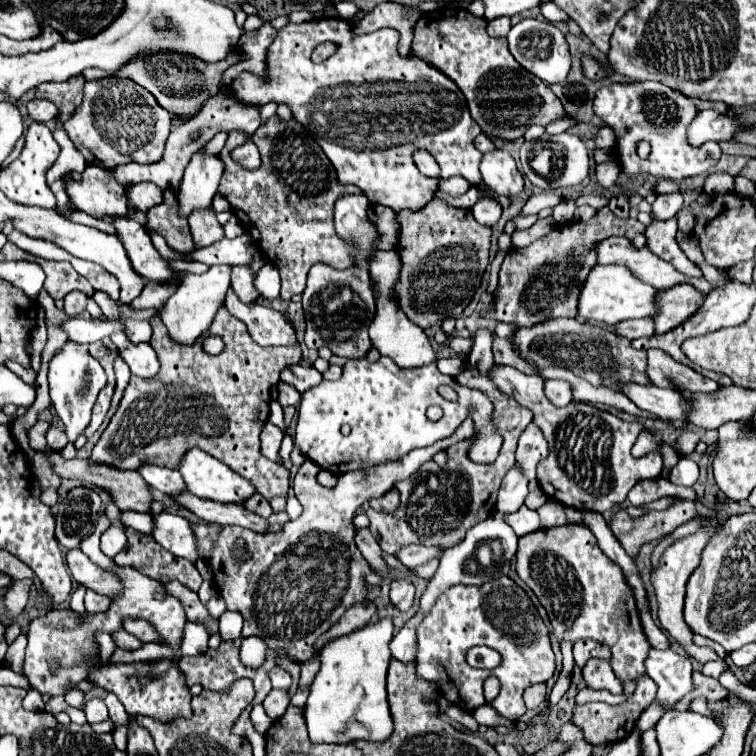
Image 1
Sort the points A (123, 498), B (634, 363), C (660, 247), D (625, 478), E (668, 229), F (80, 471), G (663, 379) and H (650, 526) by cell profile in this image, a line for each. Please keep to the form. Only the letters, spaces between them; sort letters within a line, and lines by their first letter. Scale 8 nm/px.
A F
B
C E
D
G
H

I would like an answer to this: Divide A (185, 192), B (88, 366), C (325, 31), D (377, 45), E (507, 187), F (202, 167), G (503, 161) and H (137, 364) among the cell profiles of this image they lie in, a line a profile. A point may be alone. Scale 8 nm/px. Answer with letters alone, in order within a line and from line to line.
A F
B
C D
E G
H

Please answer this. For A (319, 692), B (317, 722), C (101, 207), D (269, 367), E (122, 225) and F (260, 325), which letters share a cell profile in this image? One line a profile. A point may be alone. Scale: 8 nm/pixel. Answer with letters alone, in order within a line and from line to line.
A B
C
D
E
F

